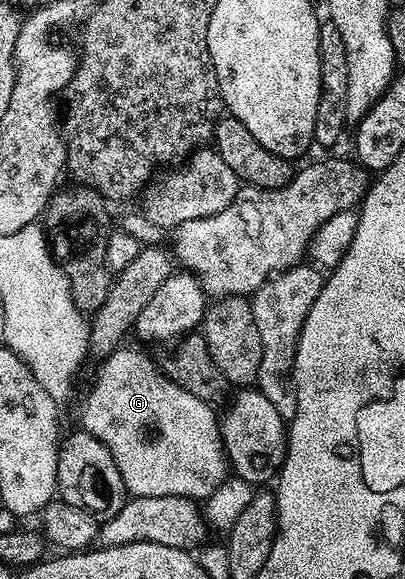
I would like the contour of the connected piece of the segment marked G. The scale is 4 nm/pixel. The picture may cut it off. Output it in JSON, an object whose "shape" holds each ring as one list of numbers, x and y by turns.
{"shape":[[121,347,108,354,99,362,100,370,96,373,96,382,92,385,92,390,88,393,88,398,84,401,84,410,80,413,80,421,83,432,94,435,94,439,98,439,110,451,110,455,114,455,114,463,118,467,118,471,122,475,122,483,125,490,132,497,161,497,162,495,178,495,179,497,191,497,193,499,207,499,221,484,225,478,229,476,230,466,228,463,228,455,224,452,224,435,222,432,222,421,215,413,213,406,209,402,195,398,190,392,183,390,178,383,174,383,164,373,163,368,155,360,151,361,144,353,139,353,136,349,128,349,129,347]]}

